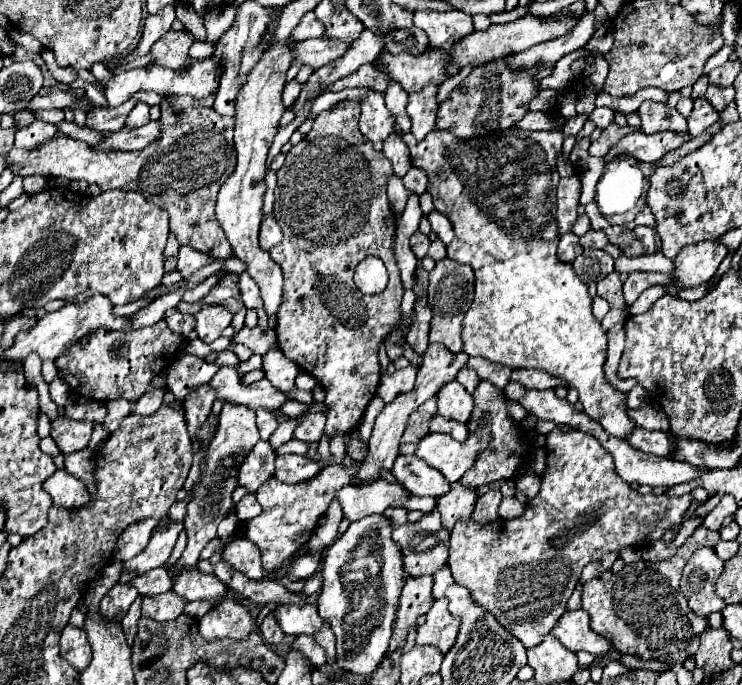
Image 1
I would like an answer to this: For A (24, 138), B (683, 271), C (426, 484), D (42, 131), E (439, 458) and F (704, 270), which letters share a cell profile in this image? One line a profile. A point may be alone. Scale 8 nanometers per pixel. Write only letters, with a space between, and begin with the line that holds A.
A D
B F
C
E

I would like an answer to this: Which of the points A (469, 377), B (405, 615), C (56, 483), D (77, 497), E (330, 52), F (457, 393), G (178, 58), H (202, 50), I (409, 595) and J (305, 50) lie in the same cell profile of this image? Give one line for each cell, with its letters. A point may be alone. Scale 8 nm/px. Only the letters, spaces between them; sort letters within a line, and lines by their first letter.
A
B I
C D
E J
F
G
H

